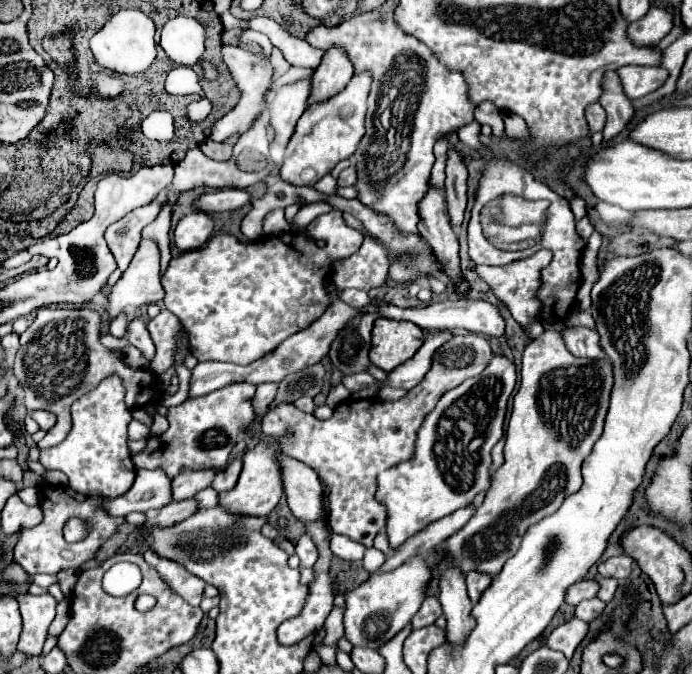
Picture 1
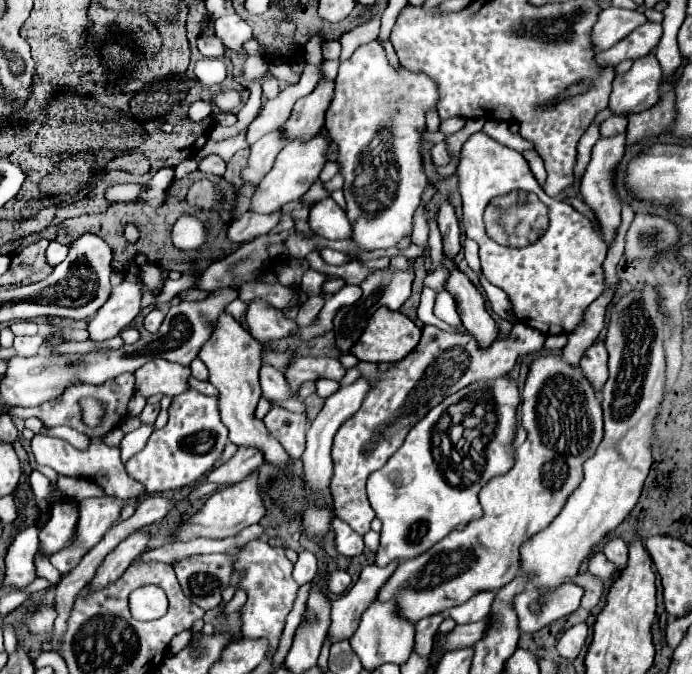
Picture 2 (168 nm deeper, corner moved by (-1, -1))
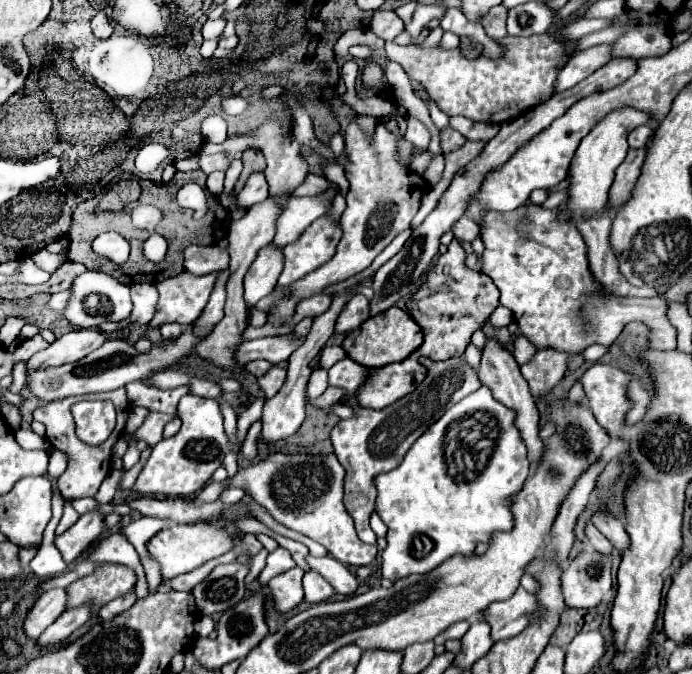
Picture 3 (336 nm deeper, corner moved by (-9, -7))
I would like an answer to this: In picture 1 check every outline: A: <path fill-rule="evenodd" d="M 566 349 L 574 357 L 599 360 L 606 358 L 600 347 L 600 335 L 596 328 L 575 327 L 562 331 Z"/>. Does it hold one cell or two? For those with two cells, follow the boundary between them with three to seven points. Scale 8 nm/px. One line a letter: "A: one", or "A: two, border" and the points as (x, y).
A: one

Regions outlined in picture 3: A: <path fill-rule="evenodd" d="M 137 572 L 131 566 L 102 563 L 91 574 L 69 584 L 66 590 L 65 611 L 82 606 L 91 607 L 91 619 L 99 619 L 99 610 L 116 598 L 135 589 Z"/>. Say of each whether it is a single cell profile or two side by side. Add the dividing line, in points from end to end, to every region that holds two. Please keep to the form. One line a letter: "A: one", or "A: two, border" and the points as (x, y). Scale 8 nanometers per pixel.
A: one

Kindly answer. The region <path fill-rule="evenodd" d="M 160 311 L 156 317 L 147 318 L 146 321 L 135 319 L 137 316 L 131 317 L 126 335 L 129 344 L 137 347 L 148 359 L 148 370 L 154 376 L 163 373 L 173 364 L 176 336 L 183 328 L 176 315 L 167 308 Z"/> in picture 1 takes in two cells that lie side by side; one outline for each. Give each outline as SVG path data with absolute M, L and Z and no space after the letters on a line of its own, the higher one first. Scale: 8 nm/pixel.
M167 308L160 311L161 313L153 319L146 319L147 329L156 348L155 358L150 362L148 369L154 376L163 373L173 364L176 336L183 328L176 315Z
M133 316L130 319L126 339L129 341L129 344L137 347L141 354L151 362L156 354L155 344L151 340L145 319L141 321L141 319L135 319L136 317Z

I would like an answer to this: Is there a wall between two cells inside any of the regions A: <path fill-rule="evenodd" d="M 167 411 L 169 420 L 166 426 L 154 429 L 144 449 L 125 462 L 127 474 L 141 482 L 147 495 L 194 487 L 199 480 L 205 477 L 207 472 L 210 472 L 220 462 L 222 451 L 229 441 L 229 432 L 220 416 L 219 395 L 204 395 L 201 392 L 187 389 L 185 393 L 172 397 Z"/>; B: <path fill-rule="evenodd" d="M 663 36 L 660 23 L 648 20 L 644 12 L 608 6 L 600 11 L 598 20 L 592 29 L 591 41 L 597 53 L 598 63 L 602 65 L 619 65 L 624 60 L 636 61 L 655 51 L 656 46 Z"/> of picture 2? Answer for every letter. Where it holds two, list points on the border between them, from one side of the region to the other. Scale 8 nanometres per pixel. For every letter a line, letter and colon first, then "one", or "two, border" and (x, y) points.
A: one
B: two, border (647, 20), (607, 49), (597, 53)

